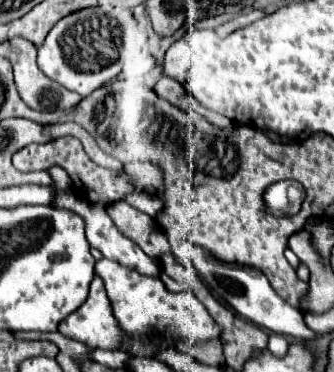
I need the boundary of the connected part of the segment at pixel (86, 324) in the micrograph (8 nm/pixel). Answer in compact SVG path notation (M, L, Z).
M95 274L87 300L59 324L59 332L79 340L91 348L121 350L121 332L113 324L113 312L103 288L103 280Z

